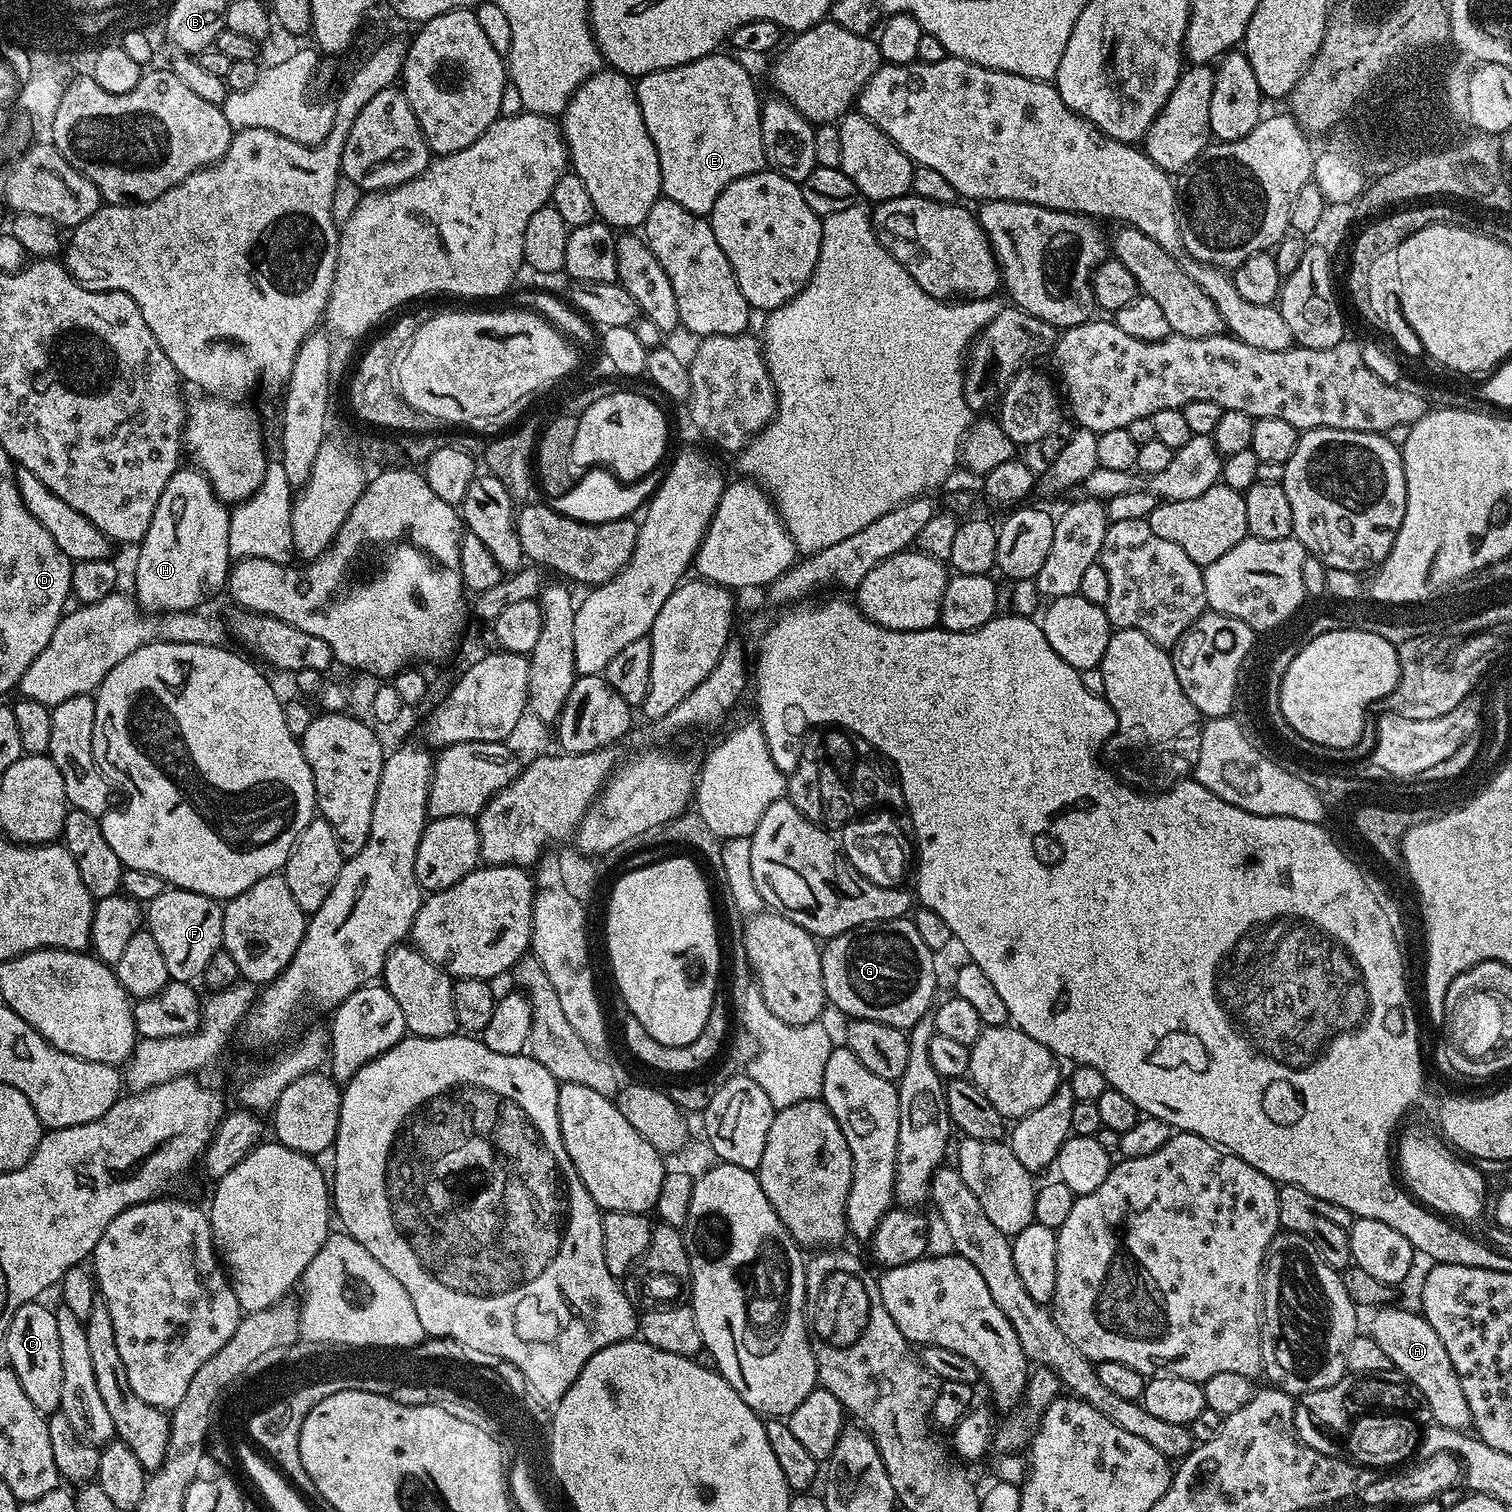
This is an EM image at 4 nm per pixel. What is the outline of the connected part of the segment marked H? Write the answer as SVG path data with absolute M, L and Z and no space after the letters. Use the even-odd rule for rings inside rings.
M192 466L176 469L166 482L166 490L162 490L162 498L158 498L158 506L154 506L150 530L146 530L138 551L134 599L149 614L191 612L204 606L200 604L206 603L211 596L225 591L230 571L230 508L216 497L216 491L203 472Z

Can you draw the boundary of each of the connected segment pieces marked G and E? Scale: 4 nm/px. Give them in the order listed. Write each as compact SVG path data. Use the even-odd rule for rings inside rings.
M901 918L882 920L878 924L863 924L861 928L831 937L823 945L820 961L824 995L831 1007L833 1004L838 1011L845 1012L845 1017L853 1020L873 1020L879 1024L911 1030L919 1020L925 1019L933 1011L934 1001L937 999L936 960L930 946L922 942L915 919Z
M720 55L703 56L694 62L648 72L635 81L642 122L646 122L654 150L658 150L663 199L678 202L678 206L702 217L711 213L718 194L722 194L722 190L730 186L730 182L746 174L765 171L766 168L760 125L762 96L756 93L756 84L752 81L751 74L735 60L735 55Z

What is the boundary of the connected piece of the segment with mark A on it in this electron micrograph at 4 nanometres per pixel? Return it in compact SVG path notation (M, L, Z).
M1396 1307L1375 1309L1373 1316L1376 1317L1370 1328L1374 1342L1378 1342L1390 1357L1393 1369L1419 1390L1421 1401L1432 1411L1431 1419L1435 1423L1461 1430L1471 1429L1472 1415L1470 1406L1466 1404L1466 1393L1462 1390L1462 1382L1458 1382L1450 1354L1446 1354L1446 1346L1442 1346L1438 1334L1434 1334L1434 1326L1430 1326L1419 1311Z

